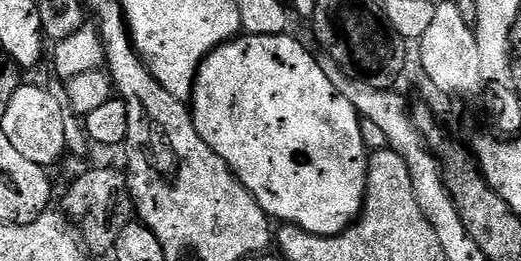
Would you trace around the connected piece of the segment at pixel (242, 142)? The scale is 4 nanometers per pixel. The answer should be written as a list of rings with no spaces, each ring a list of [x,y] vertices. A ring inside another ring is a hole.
[[[238,35],[211,50],[193,80],[191,112],[203,143],[227,163],[274,222],[298,225],[311,235],[334,237],[361,216],[370,159],[361,134],[361,118],[349,100],[335,91],[331,79],[323,75],[320,60],[313,58],[293,35]]]

